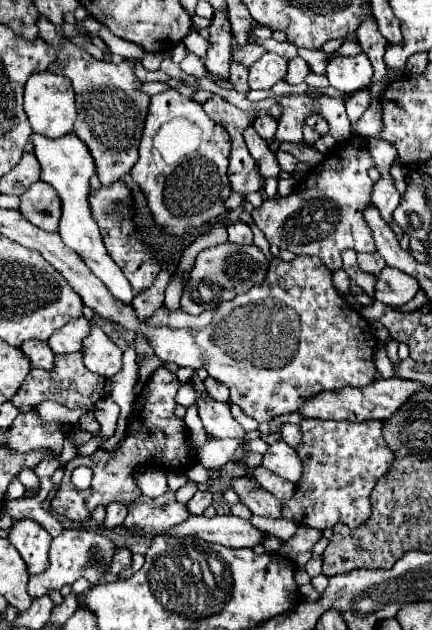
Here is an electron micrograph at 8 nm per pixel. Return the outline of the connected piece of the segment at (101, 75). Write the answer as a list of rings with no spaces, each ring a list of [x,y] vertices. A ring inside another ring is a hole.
[[[41,18],[37,26],[41,38],[57,52],[57,60],[49,66],[49,70],[67,76],[77,94],[79,114],[75,120],[75,134],[89,146],[101,184],[113,186],[115,182],[123,180],[123,176],[129,174],[137,162],[137,146],[145,128],[145,118],[149,114],[151,96],[141,92],[141,82],[137,80],[133,68],[137,60],[123,60],[119,64],[101,62],[89,56],[83,48],[75,46],[69,38],[59,38],[55,26],[47,18]]]

